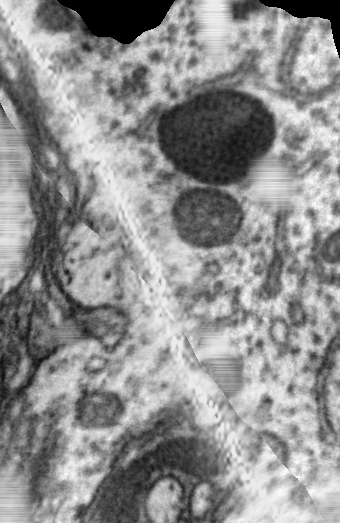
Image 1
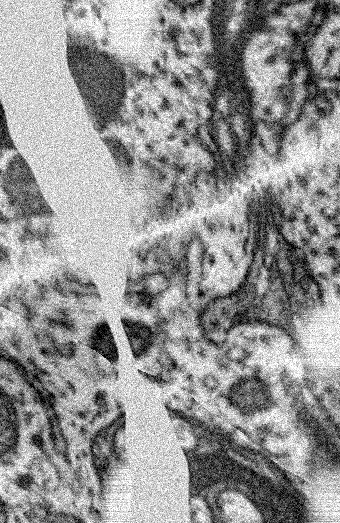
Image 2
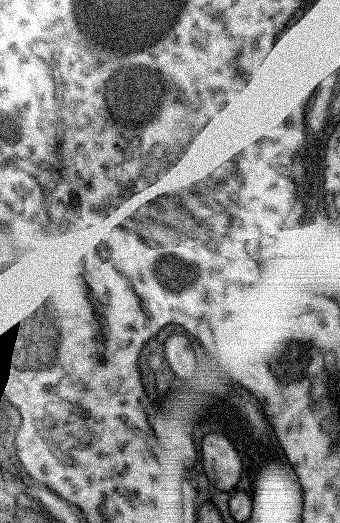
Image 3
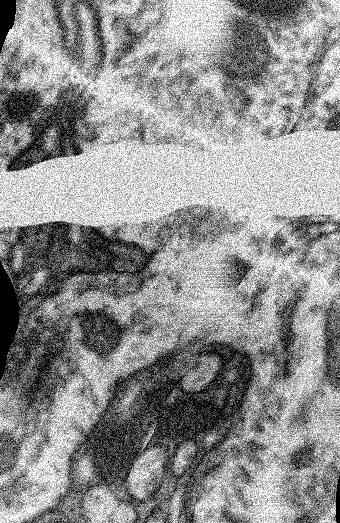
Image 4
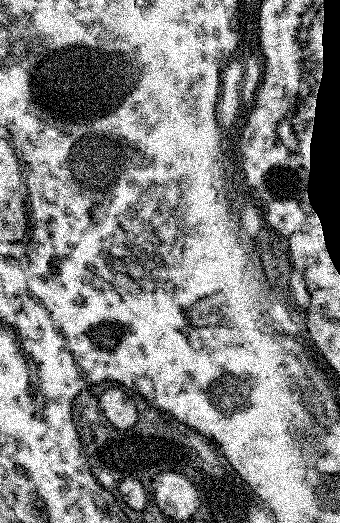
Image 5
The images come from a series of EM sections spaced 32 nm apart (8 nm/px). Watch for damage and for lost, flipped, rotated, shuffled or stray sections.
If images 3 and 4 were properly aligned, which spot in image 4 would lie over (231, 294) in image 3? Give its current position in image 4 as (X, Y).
(169, 289)

